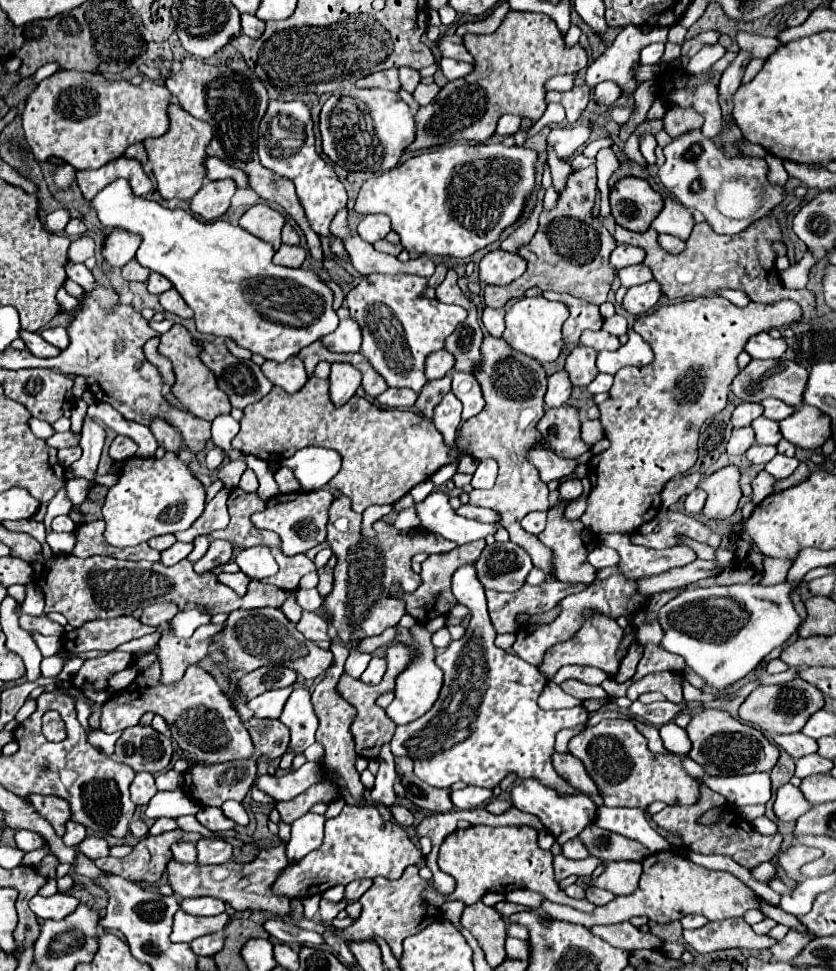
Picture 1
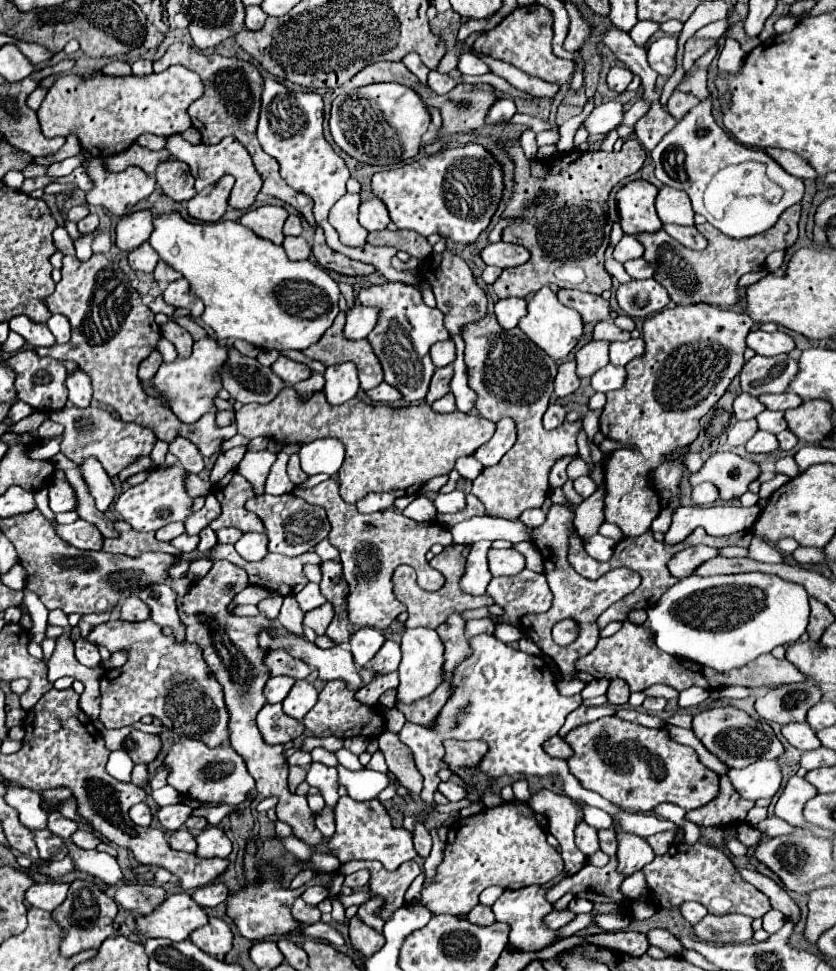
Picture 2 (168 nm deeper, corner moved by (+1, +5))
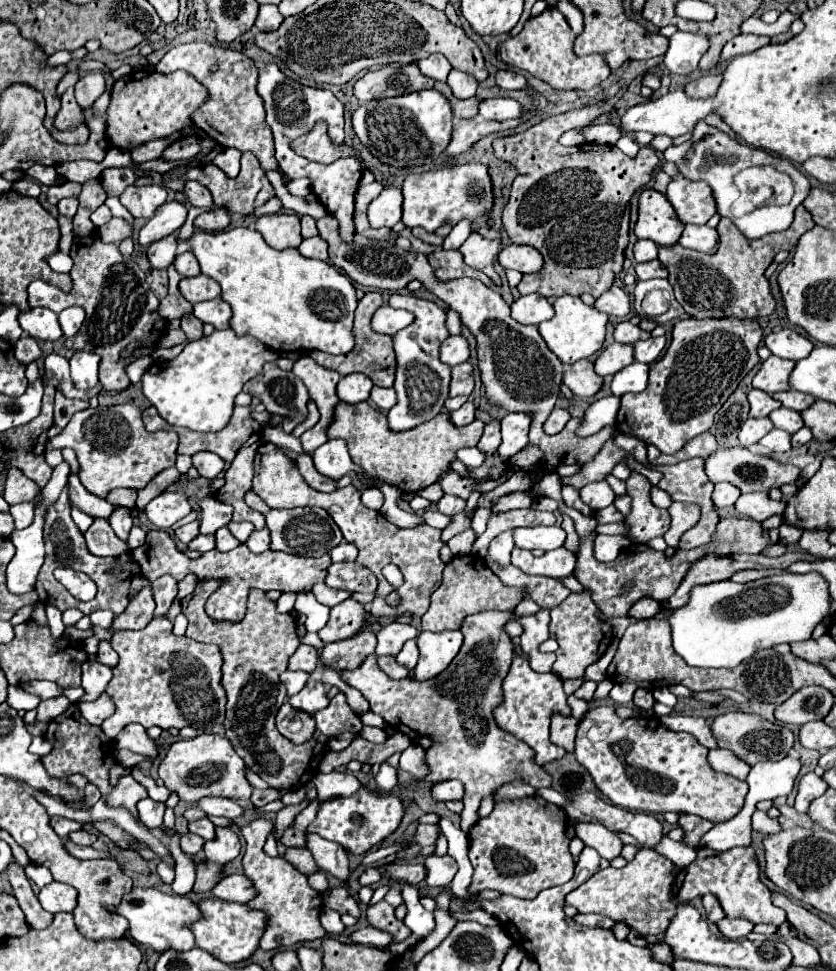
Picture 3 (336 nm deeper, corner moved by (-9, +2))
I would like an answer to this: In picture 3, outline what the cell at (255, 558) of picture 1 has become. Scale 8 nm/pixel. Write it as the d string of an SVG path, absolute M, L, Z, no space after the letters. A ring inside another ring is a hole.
M261 529L261 531L253 531L251 537L245 541L245 545L251 549L251 553L263 553L269 549L269 529Z

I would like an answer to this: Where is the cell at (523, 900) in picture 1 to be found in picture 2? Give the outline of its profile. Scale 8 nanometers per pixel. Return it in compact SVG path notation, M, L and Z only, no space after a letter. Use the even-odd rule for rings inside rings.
M613 856L609 864L603 868L587 864L573 878L565 878L561 884L551 888L547 898L551 904L555 904L561 896L571 892L575 898L587 898L593 904L607 904L607 902L615 902L621 906L625 904L627 914L631 914L629 912L631 902L621 892L621 884L625 878L627 878L625 874L617 872L617 858Z

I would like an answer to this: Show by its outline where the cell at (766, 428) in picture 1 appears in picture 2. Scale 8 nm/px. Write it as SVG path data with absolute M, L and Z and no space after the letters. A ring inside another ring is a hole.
M763 410L759 416L757 416L757 422L759 422L759 428L761 430L769 430L773 434L779 434L787 428L787 422L783 418L783 412L771 412L771 410Z

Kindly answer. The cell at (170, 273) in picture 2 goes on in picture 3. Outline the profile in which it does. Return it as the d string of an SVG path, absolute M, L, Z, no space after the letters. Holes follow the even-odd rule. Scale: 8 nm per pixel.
M189 251L177 255L175 261L173 261L173 265L175 265L175 269L177 269L177 273L179 273L181 277L197 277L197 275L201 273L197 259L195 259Z

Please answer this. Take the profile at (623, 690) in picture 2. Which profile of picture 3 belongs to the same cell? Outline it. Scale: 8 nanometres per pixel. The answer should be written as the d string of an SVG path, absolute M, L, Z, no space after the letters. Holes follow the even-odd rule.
M637 689L635 695L633 695L633 703L635 703L639 709L649 711L649 715L653 715L653 703L655 703L655 699L653 699L653 695L651 695L647 689Z

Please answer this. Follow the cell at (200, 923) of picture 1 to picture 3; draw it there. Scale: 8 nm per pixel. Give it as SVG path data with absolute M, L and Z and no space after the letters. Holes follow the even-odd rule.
M133 889L129 891L123 901L117 907L111 907L111 911L123 915L129 921L129 933L137 943L149 945L157 951L189 951L195 947L195 937L191 933L191 923L199 921L201 909L197 903L193 903L189 897L179 895L165 895L157 889Z

